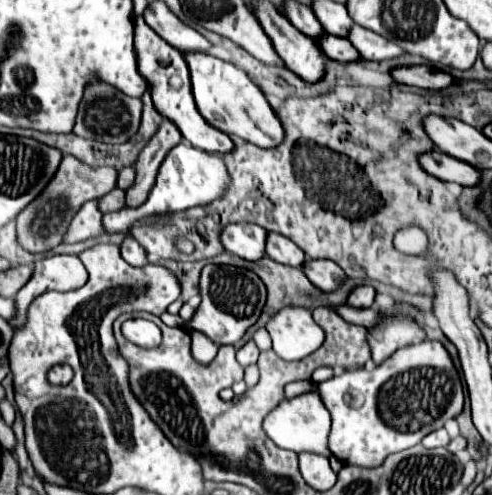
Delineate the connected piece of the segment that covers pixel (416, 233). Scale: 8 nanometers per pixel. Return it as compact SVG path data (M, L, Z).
M407 227L397 231L393 243L401 253L407 255L421 255L427 249L427 237L419 227Z

